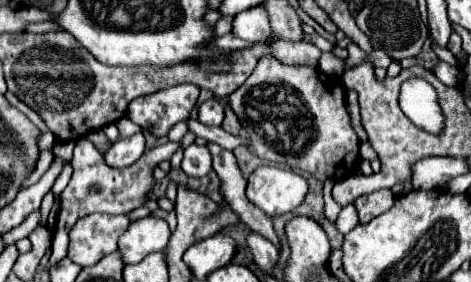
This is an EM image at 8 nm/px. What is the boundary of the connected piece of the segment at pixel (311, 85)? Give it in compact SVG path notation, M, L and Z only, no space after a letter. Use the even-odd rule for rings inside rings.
M263 57L255 67L255 73L229 95L229 105L239 117L243 125L243 135L251 141L251 149L261 159L269 159L275 163L287 163L291 169L297 167L301 171L309 171L317 179L325 183L325 219L335 223L339 211L343 209L331 197L331 187L345 175L355 171L355 163L359 159L359 139L349 123L349 113L345 109L345 89L339 77L329 77L321 69L303 69L303 67L287 67L279 65L279 61L271 61L271 57Z

